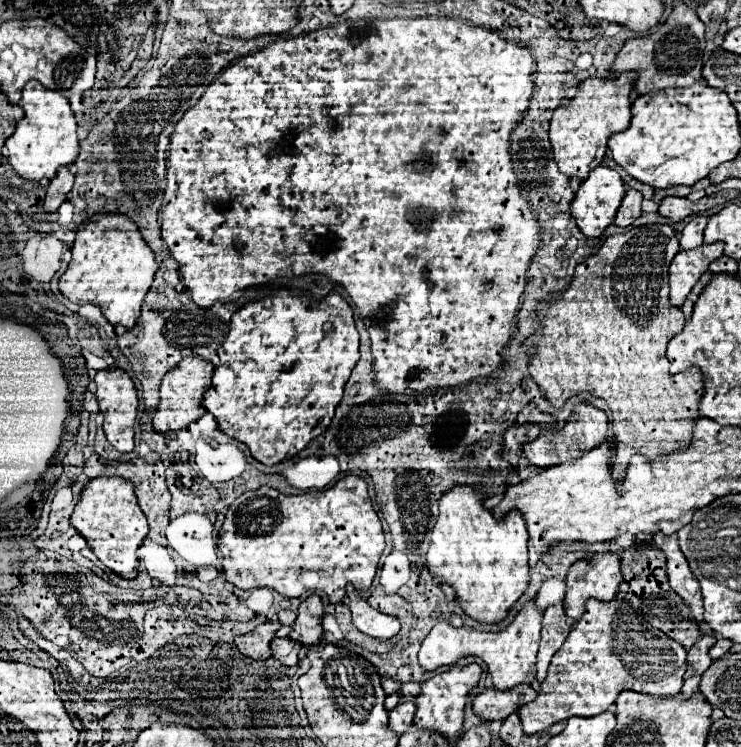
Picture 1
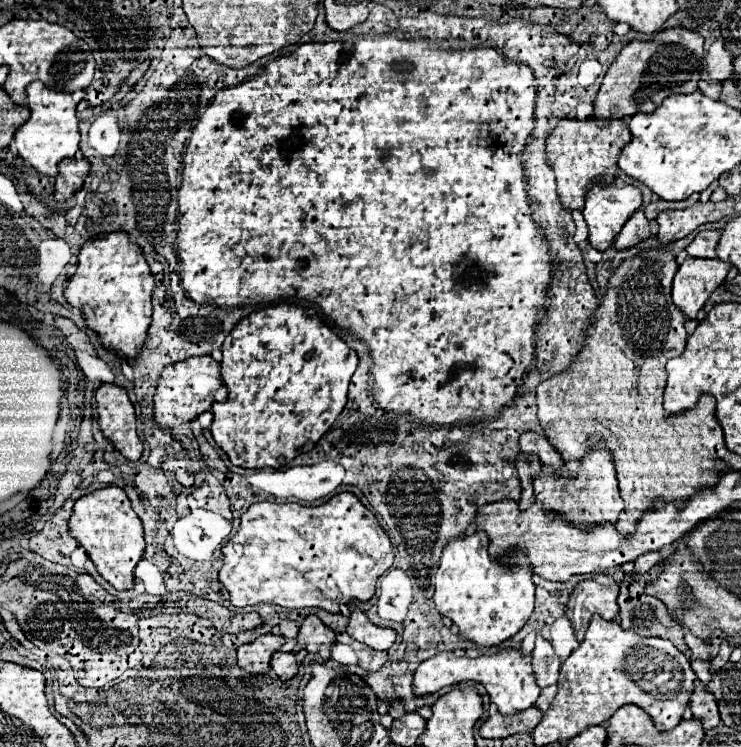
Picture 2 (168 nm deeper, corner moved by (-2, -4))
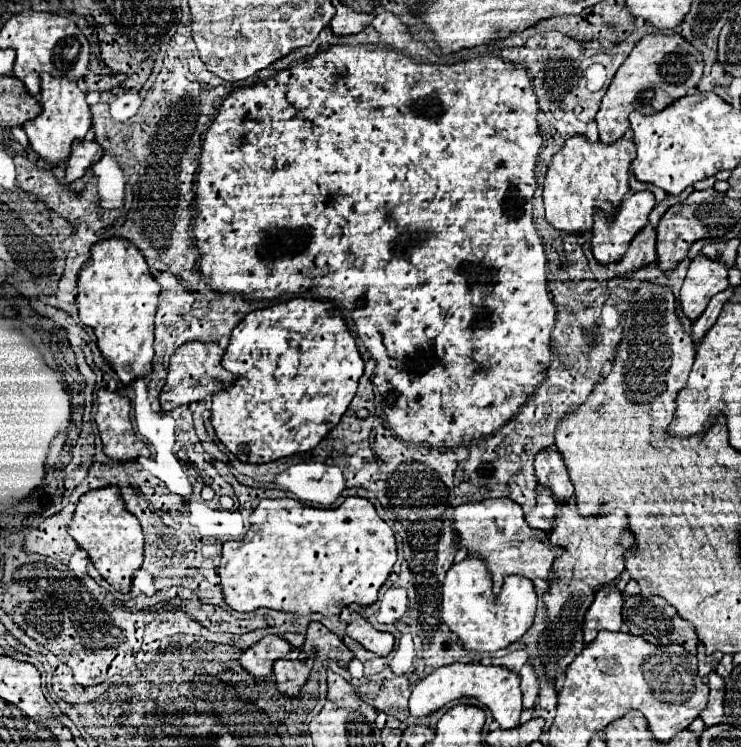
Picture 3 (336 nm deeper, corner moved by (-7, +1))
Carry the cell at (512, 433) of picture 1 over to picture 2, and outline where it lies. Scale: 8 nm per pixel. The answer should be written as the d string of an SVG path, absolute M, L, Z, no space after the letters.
M520 453L518 459L516 459L516 471L518 471L518 477L522 481L522 497L518 501L520 509L526 509L534 499L534 491L532 491L532 481L534 477L538 477L540 473L540 461L536 459L536 455L530 455L530 453Z

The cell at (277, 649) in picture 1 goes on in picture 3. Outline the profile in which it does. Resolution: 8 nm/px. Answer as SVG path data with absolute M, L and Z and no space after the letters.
M277 660L273 664L273 674L277 682L279 694L287 698L297 698L301 688L305 686L313 662L299 662L299 660Z

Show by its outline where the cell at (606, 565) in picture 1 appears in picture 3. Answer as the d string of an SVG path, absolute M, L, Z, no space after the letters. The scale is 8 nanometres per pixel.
M601 588L589 612L585 614L585 624L583 624L585 642L587 644L593 642L601 630L617 632L623 624L621 608L623 608L623 594L617 588Z

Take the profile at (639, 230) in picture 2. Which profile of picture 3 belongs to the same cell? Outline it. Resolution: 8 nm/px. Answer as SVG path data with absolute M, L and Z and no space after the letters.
M645 226L629 244L627 254L613 266L613 276L627 276L657 260L655 256L655 228Z

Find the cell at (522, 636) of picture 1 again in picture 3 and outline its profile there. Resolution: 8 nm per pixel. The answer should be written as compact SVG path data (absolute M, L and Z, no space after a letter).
M453 664L445 666L427 678L423 678L415 688L409 698L409 714L413 718L429 716L441 708L445 708L451 700L459 698L477 698L481 704L485 704L493 720L499 724L503 730L511 730L519 726L519 716L521 716L521 690L519 690L519 676L507 668L499 666L483 666L483 664Z

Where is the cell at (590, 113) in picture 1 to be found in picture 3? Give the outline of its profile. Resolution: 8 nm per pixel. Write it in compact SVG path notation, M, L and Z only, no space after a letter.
M573 136L561 152L553 156L543 184L545 220L567 234L589 234L595 210L603 210L613 220L625 194L629 192L629 166L635 160L633 140L621 138L615 144L591 144L585 136Z

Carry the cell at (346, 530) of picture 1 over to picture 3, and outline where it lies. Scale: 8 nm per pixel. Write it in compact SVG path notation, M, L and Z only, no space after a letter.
M345 498L339 508L313 508L299 500L261 500L249 516L249 530L239 542L225 542L217 574L221 578L223 600L231 610L253 612L257 608L271 608L307 616L319 612L323 616L337 616L349 604L369 606L377 600L379 588L389 578L397 560L395 536L387 522L383 522L373 504L365 498Z

